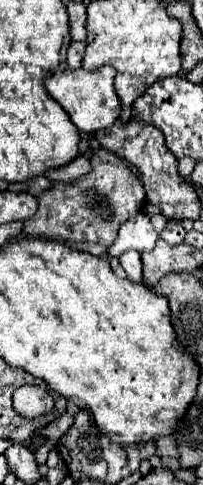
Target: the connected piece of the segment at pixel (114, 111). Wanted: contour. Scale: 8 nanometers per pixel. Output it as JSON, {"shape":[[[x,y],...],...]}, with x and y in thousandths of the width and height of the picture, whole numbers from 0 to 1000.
{"shape":[[[502,136],[473,148],[433,148],[414,140],[325,144],[305,153],[256,153],[227,161],[217,177],[236,194],[325,227],[345,247],[394,272],[463,276],[473,268],[512,268],[552,260],[591,239],[591,202],[562,186],[571,144],[552,136]]]}

